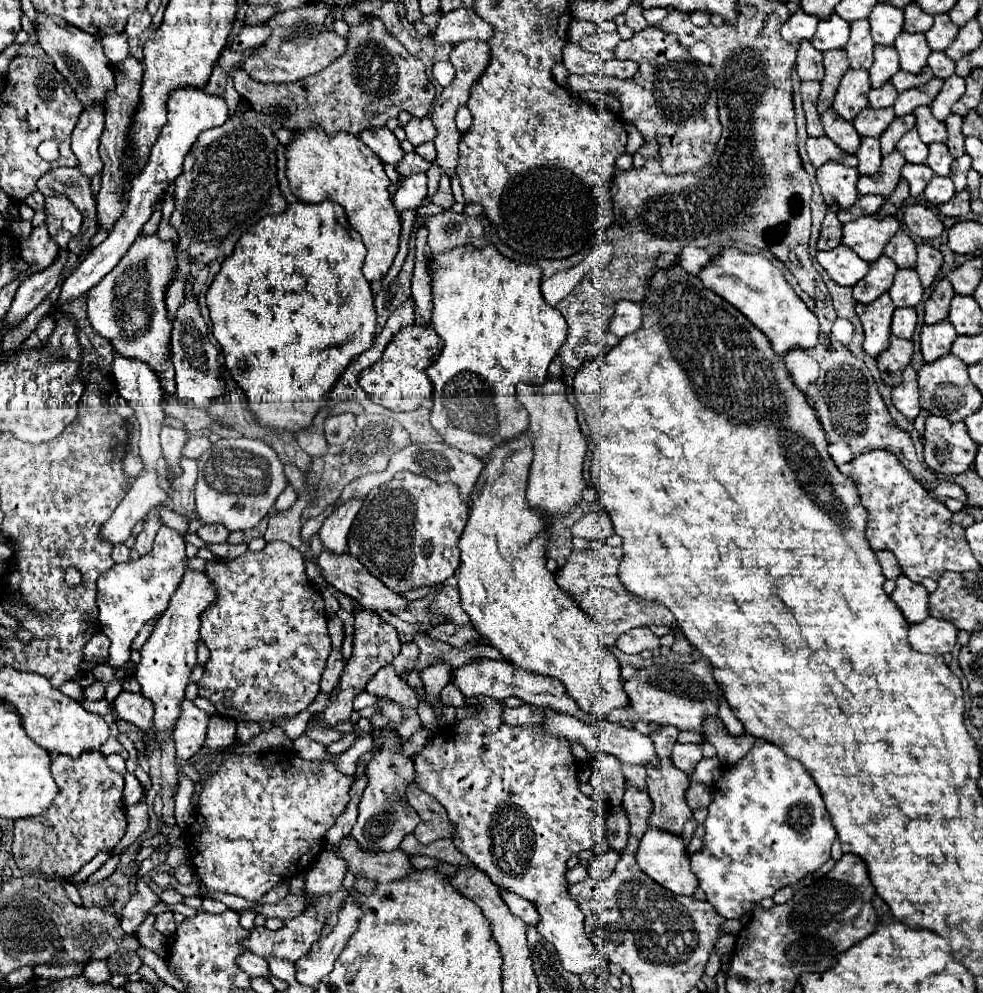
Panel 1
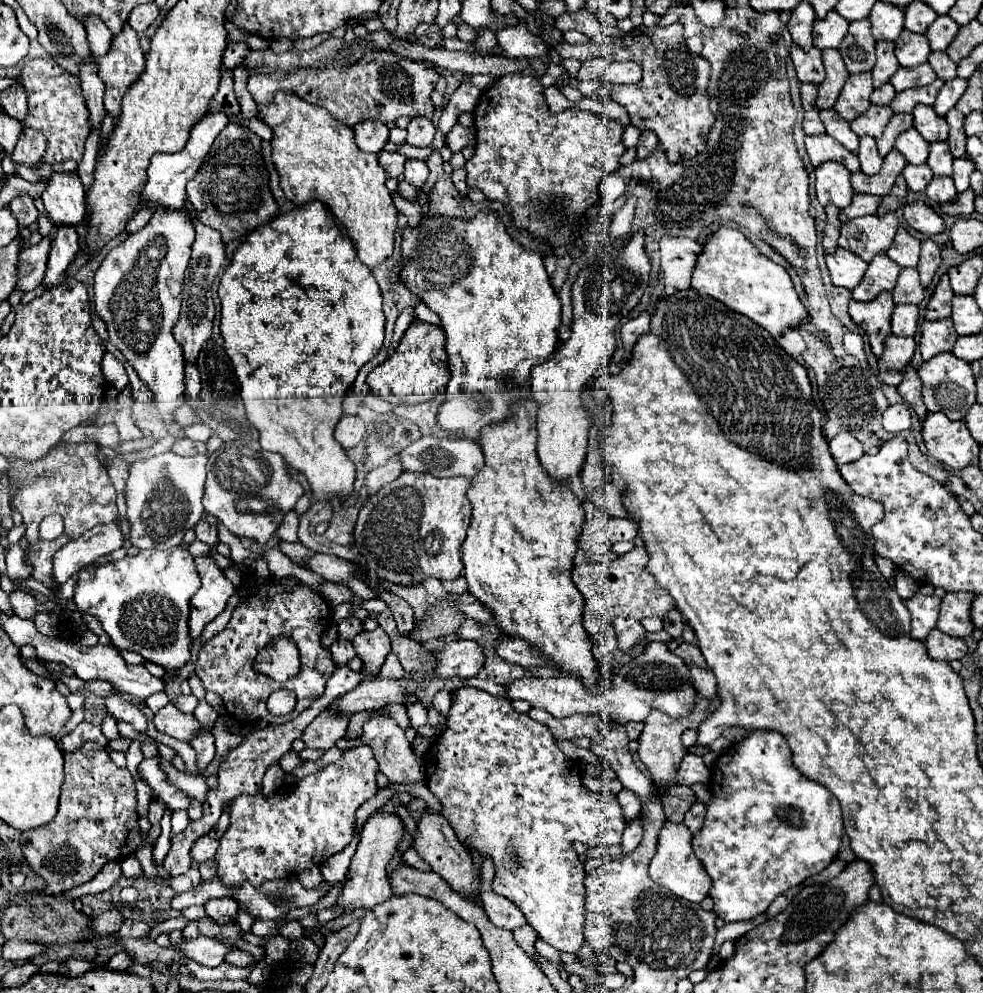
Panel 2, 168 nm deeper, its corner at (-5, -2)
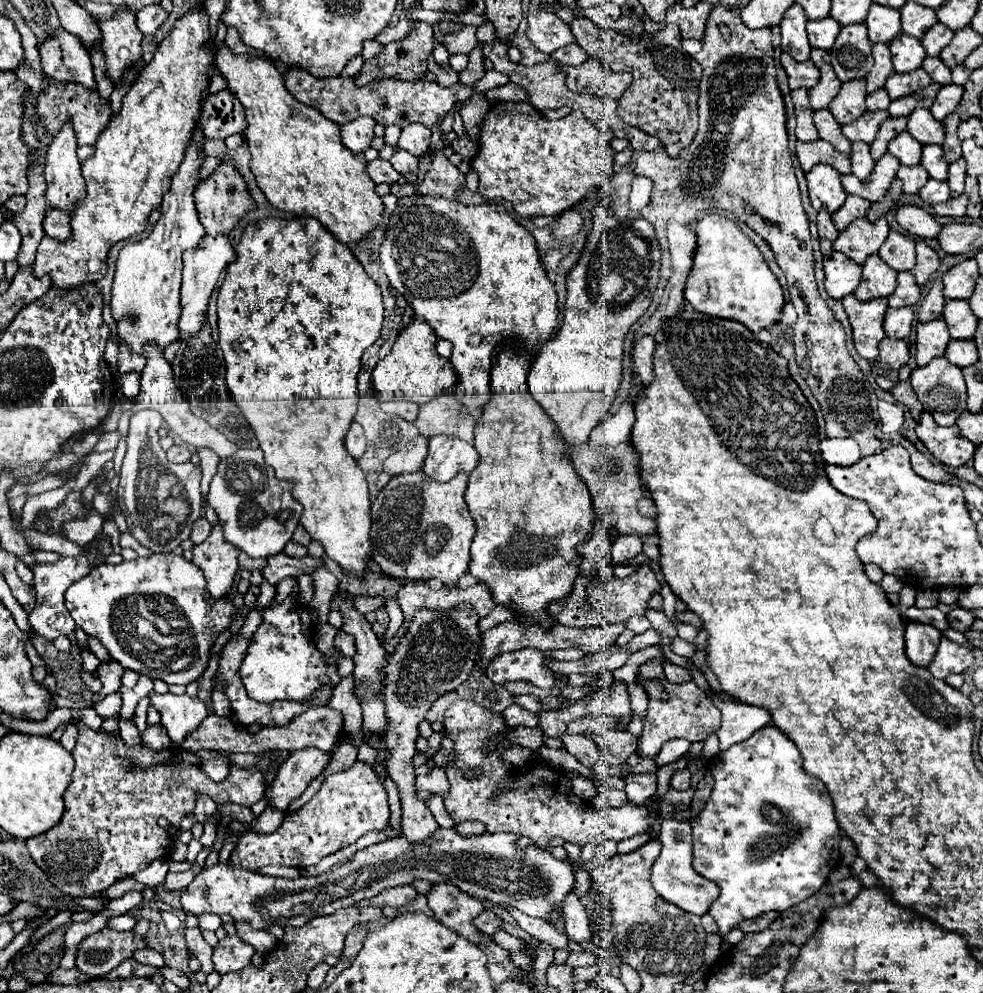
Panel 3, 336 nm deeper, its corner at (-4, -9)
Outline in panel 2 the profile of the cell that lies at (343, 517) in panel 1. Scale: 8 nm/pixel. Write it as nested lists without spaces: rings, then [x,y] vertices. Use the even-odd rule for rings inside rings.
[[[399,454],[391,456],[389,462],[385,466],[379,466],[375,470],[371,470],[365,478],[365,486],[369,488],[369,494],[375,494],[377,490],[381,490],[385,484],[393,482],[399,474],[401,474],[401,460],[399,460]]]

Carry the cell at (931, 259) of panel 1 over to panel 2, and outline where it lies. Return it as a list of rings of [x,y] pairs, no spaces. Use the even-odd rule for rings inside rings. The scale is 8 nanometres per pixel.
[[[923,240],[921,242],[921,260],[919,260],[919,274],[921,274],[921,284],[929,286],[937,268],[939,268],[941,256],[939,256],[939,248],[933,240]]]

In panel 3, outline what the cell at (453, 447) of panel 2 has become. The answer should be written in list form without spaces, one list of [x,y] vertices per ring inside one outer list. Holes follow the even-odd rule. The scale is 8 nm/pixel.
[[[432,437],[428,441],[428,455],[422,473],[438,483],[446,483],[458,473],[472,473],[476,465],[478,451],[474,445],[456,437]]]

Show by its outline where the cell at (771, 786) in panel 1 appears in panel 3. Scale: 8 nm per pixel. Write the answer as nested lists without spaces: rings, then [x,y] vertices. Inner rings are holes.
[[[766,725],[744,743],[736,743],[728,751],[718,753],[710,761],[708,769],[712,771],[716,783],[704,811],[692,823],[692,865],[702,877],[720,887],[720,895],[712,903],[710,915],[718,923],[722,951],[728,951],[730,945],[724,937],[738,923],[766,911],[786,911],[792,905],[806,901],[826,883],[830,869],[840,863],[838,843],[842,833],[834,817],[834,805],[828,789],[802,769],[802,755],[796,743],[774,725]]]

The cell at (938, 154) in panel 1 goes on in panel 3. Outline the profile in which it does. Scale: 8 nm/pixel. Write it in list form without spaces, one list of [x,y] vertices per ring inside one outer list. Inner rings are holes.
[[[924,145],[920,165],[928,171],[928,175],[932,179],[946,181],[946,177],[948,177],[948,161],[944,159],[944,153],[942,153],[940,145]]]

